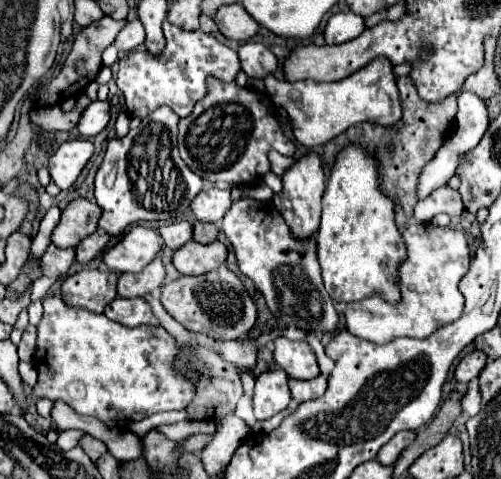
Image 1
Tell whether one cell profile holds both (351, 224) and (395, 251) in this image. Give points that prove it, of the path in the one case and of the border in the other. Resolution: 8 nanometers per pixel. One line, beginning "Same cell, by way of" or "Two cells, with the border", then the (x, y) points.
Same cell, by way of (367, 242)

